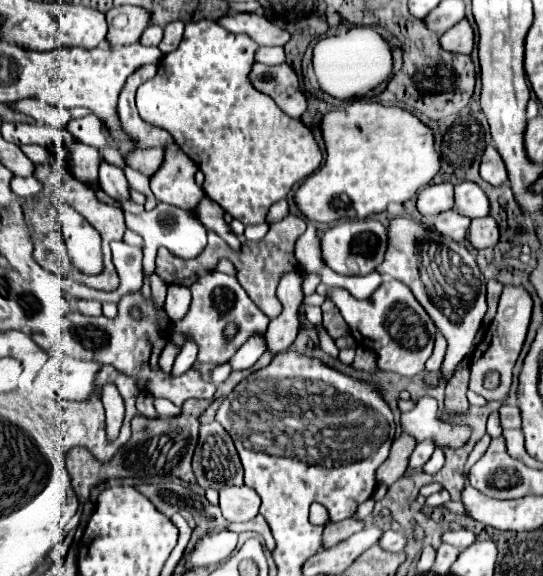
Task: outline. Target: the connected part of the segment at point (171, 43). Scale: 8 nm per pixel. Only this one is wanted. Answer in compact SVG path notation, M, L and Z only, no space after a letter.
M180 20L170 22L168 26L164 26L164 38L158 44L158 48L162 50L162 54L168 54L168 52L172 52L172 50L178 48L182 32L184 32L184 22L180 22Z

